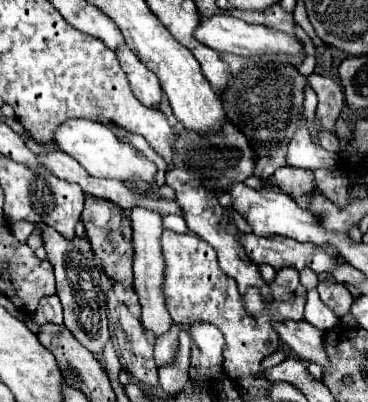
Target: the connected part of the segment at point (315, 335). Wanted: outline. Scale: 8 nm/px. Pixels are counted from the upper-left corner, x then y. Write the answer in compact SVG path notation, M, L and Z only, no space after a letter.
M286 321L274 323L278 327L280 339L298 355L304 363L316 363L320 367L328 367L330 359L324 351L324 333L312 327L306 321Z

